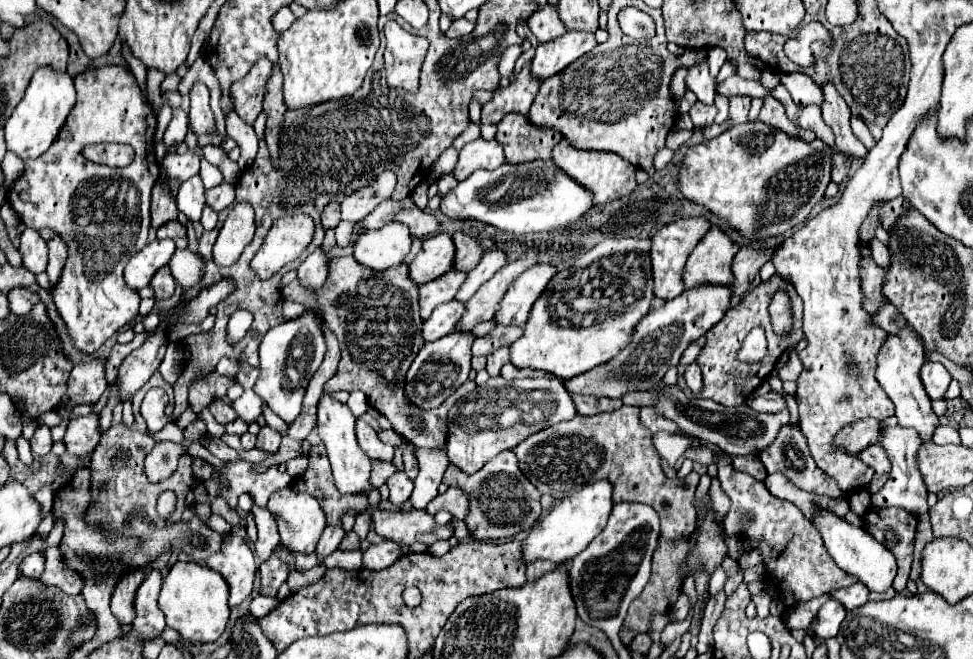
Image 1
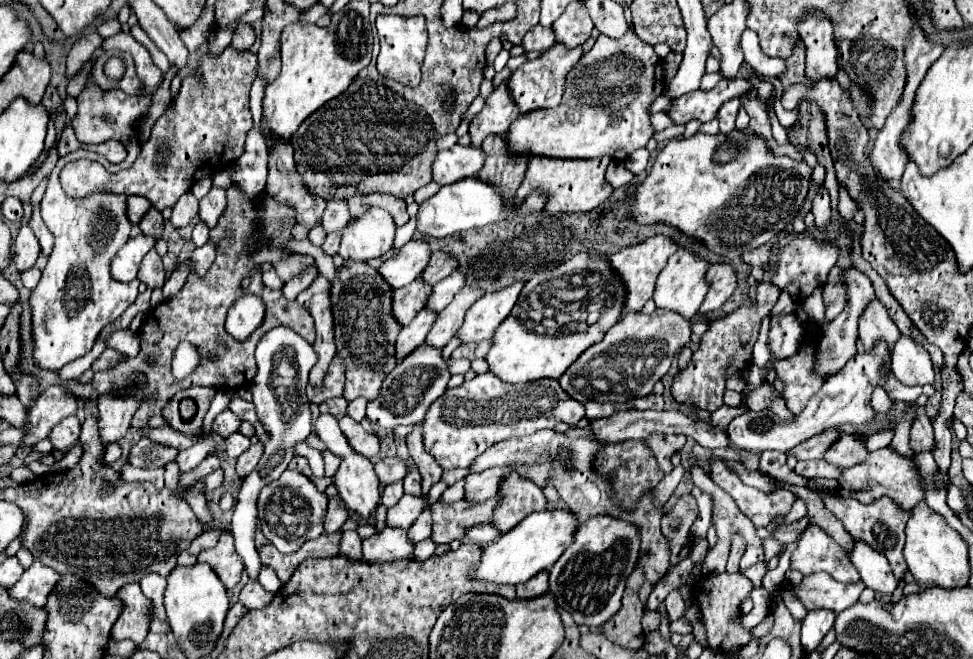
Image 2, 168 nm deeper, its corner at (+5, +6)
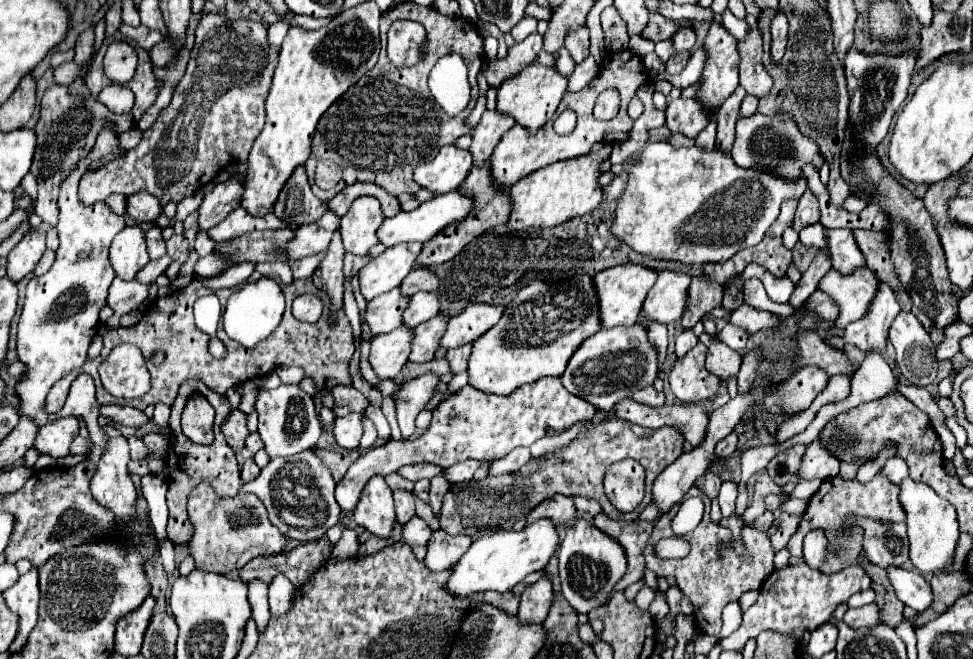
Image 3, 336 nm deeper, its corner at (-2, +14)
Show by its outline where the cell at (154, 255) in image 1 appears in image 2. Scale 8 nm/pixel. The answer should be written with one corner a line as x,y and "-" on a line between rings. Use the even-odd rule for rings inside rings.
136,236
136,238
130,238
122,250
114,256
112,260
112,266
110,266
110,272
112,272
112,278
118,280
118,282
130,282
138,276
138,268
140,268
140,260
156,246
156,240
152,236

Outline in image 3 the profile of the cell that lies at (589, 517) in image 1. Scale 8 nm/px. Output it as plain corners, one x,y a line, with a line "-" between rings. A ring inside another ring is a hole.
539,520
531,526
525,526
521,532
515,530
493,530
477,538
471,548
461,556
457,564
451,566
445,590
455,598
469,598
487,590
509,592
517,582
527,574
543,570
549,558
555,554
559,536
551,520

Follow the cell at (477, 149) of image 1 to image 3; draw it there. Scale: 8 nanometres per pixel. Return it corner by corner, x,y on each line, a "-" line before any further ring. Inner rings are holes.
451,144
441,148
431,162
421,164
413,174
413,180
421,188
431,190
433,194
453,192
467,178
471,166
473,166
471,152

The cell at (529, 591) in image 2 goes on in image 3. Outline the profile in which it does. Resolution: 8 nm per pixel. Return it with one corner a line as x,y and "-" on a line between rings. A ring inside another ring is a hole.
541,578
537,584
525,588
525,592
521,594
521,606
517,614
519,624
543,624
551,604
553,604
551,580

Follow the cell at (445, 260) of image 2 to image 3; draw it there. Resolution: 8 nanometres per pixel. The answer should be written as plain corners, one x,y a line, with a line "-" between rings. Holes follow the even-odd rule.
413,268
413,270
405,276
405,280
403,280
403,284
401,284
399,288
401,288
403,296
411,298
411,296
413,296
415,292
419,292
419,290
431,292
431,290
435,290
437,286
439,286
439,280
437,280
437,276
435,276
433,270
429,270
429,268

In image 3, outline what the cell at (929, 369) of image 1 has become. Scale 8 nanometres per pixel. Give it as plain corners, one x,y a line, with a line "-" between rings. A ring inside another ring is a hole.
901,310
889,328
889,340
897,352
897,366
909,384
927,386
935,380
935,344
915,314

